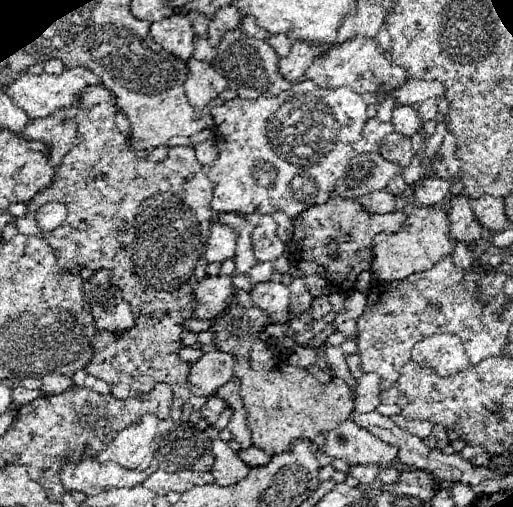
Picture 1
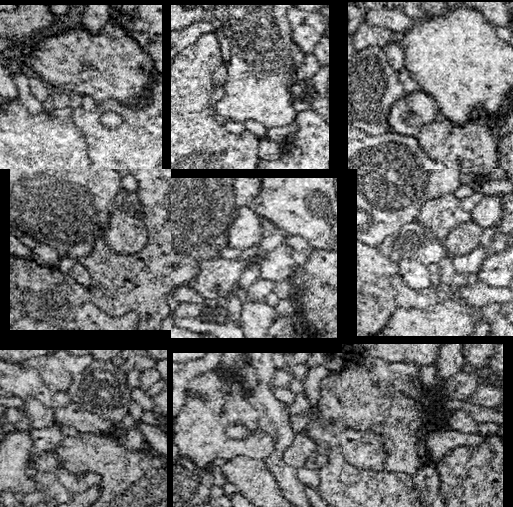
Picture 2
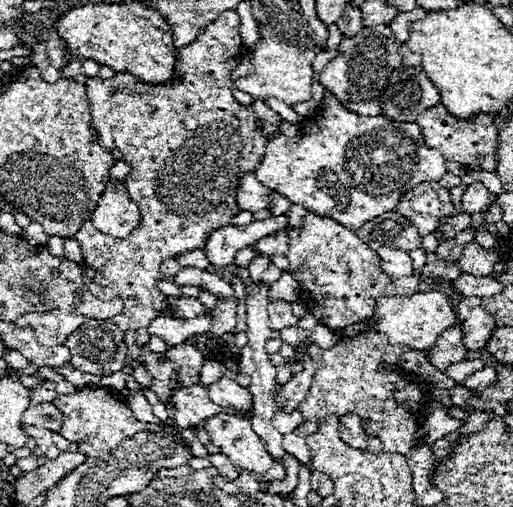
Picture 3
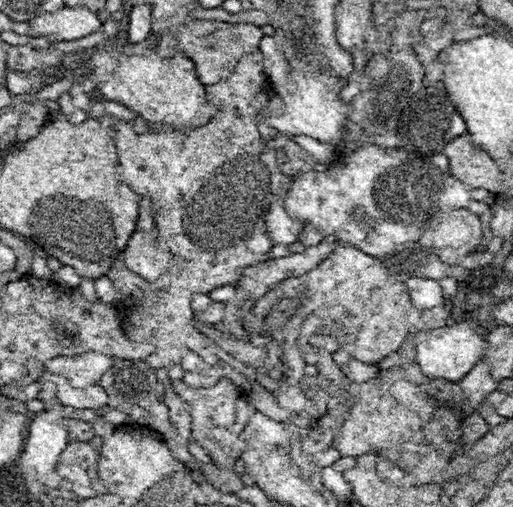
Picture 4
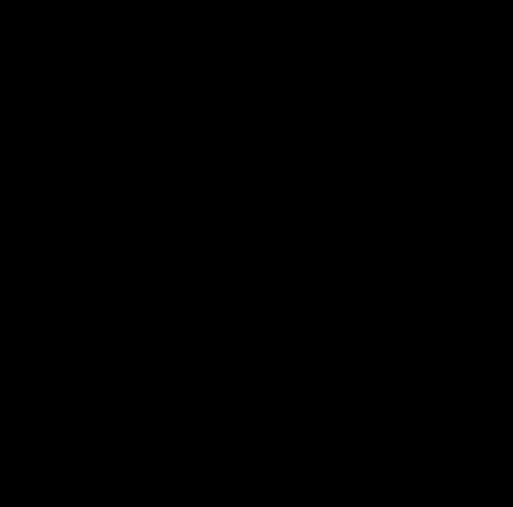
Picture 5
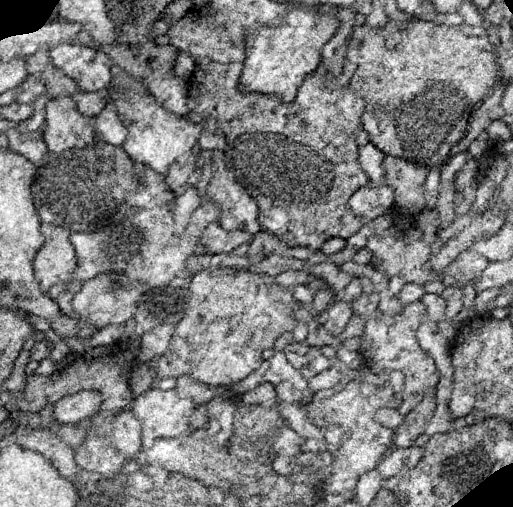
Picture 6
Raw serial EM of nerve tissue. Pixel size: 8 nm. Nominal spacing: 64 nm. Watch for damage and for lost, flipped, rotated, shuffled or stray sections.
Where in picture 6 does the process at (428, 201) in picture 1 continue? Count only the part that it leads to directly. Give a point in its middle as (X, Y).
(71, 410)

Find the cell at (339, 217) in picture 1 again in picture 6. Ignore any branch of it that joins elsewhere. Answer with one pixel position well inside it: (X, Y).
(233, 317)

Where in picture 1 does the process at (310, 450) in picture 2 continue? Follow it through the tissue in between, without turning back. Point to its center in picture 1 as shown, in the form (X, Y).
(368, 398)

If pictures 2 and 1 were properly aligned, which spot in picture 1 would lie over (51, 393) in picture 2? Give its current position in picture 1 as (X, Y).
(135, 475)

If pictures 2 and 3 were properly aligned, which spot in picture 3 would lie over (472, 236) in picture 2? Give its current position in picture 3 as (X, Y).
(457, 227)

